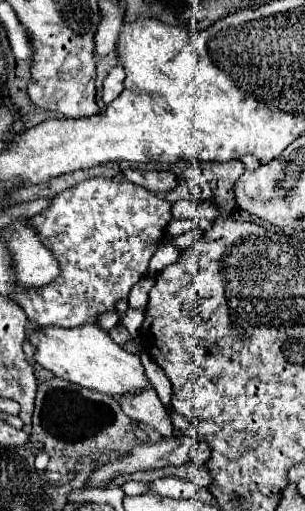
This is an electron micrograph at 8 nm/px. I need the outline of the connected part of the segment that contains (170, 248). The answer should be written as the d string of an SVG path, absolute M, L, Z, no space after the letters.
M161 243L159 249L155 251L155 255L151 257L151 263L149 263L149 271L153 273L159 273L161 269L165 269L167 265L173 265L177 263L181 257L181 249L175 247L173 243Z

